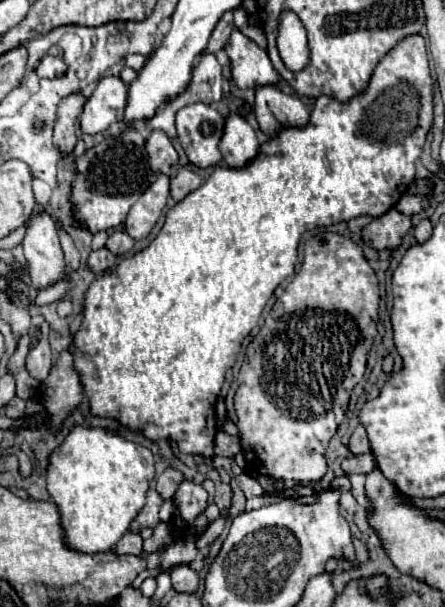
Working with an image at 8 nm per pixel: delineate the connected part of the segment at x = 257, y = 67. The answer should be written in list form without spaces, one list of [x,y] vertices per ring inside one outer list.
[[[235,29],[225,45],[225,51],[231,59],[233,81],[239,89],[261,87],[277,83],[279,73],[269,61],[265,49],[257,47],[249,37],[245,37],[239,29]]]

